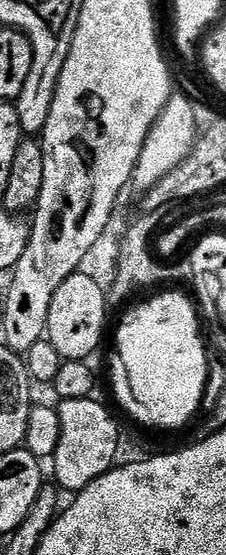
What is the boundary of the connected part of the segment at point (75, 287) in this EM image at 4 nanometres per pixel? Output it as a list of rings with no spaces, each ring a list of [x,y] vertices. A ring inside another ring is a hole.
[[[79,273],[72,275],[54,293],[54,301],[50,301],[50,317],[46,337],[58,349],[63,359],[91,360],[92,354],[100,347],[104,339],[104,318],[110,312],[105,302],[105,288],[96,280],[91,280]]]

